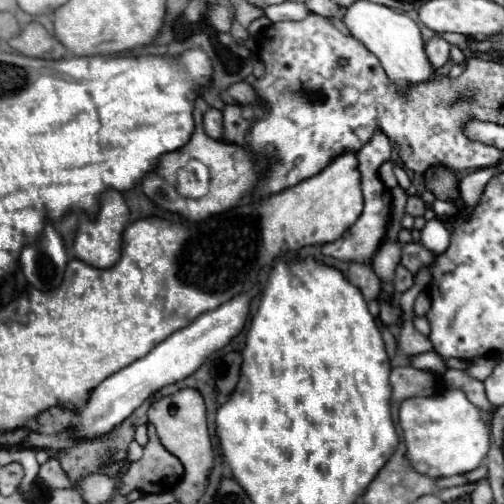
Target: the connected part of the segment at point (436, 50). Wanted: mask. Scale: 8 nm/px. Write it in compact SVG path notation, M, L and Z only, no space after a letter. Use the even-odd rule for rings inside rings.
M434 37L426 45L426 55L428 55L428 61L430 61L432 69L440 69L450 59L450 43L446 43L440 37Z

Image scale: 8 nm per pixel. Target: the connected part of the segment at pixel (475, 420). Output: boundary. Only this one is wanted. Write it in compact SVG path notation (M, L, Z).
M446 389L434 397L404 399L400 405L400 427L410 465L430 479L468 473L484 461L490 449L488 431L480 419L480 411L466 399L464 391L458 389Z

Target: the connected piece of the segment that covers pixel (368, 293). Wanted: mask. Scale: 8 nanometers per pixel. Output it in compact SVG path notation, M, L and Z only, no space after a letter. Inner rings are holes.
M352 261L350 269L348 269L348 279L350 279L350 283L354 283L362 291L366 301L372 301L380 295L380 279L374 273L372 263Z

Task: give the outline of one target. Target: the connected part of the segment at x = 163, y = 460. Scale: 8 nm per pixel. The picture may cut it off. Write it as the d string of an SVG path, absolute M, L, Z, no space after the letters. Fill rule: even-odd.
M148 423L148 443L144 447L144 455L122 475L120 491L124 495L134 489L140 493L172 491L172 487L182 479L182 473L184 465L180 459L162 447L154 427Z

